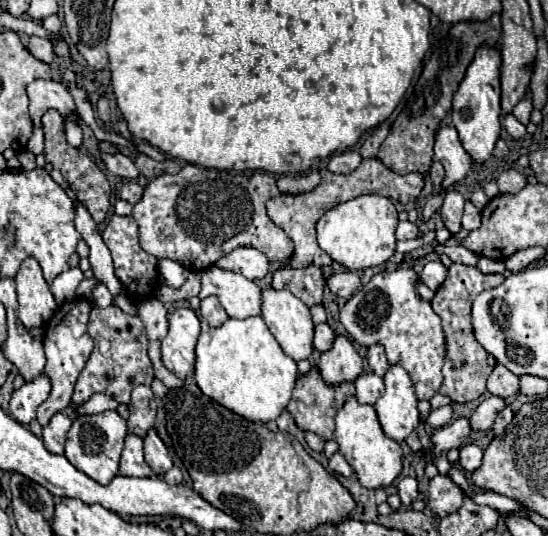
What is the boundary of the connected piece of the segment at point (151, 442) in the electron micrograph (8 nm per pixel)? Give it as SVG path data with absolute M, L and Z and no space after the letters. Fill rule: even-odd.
M154 429L144 439L144 459L156 475L164 475L166 471L172 469L172 459L168 457L168 451L166 451L164 443L156 435Z

